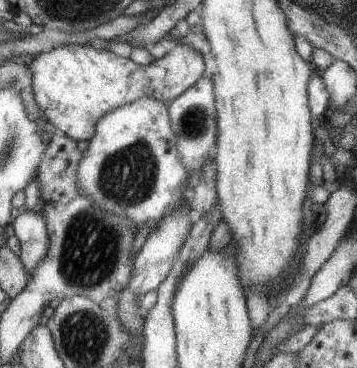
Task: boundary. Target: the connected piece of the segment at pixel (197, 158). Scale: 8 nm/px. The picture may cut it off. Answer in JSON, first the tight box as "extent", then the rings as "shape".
{"extent":[168,77,218,183],"shape":[[[210,77],[199,78],[199,81],[185,90],[179,97],[168,104],[168,114],[172,123],[173,133],[176,137],[176,148],[180,155],[181,161],[188,171],[189,183],[193,176],[199,176],[206,161],[213,159],[210,157],[212,149],[216,145],[216,137],[218,134],[218,123],[216,118],[216,97],[214,94],[214,83]]]}

